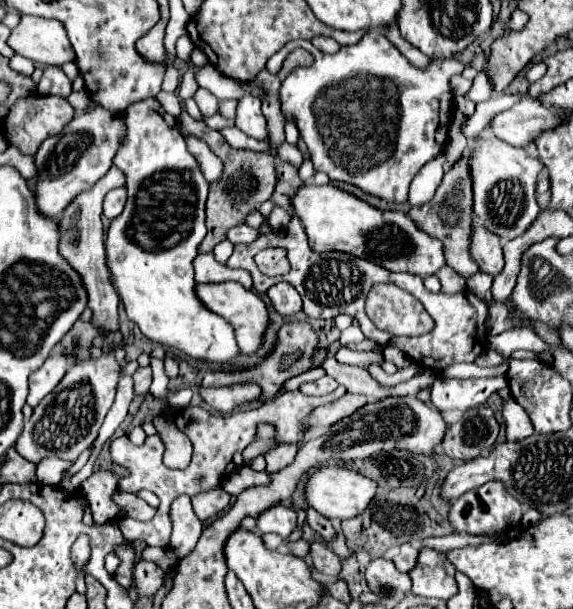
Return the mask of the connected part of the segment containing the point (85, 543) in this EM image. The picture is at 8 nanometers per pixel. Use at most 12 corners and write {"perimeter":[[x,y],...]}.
{"perimeter":[[81,534],[72,545],[71,558],[82,569],[90,557],[90,541]]}

